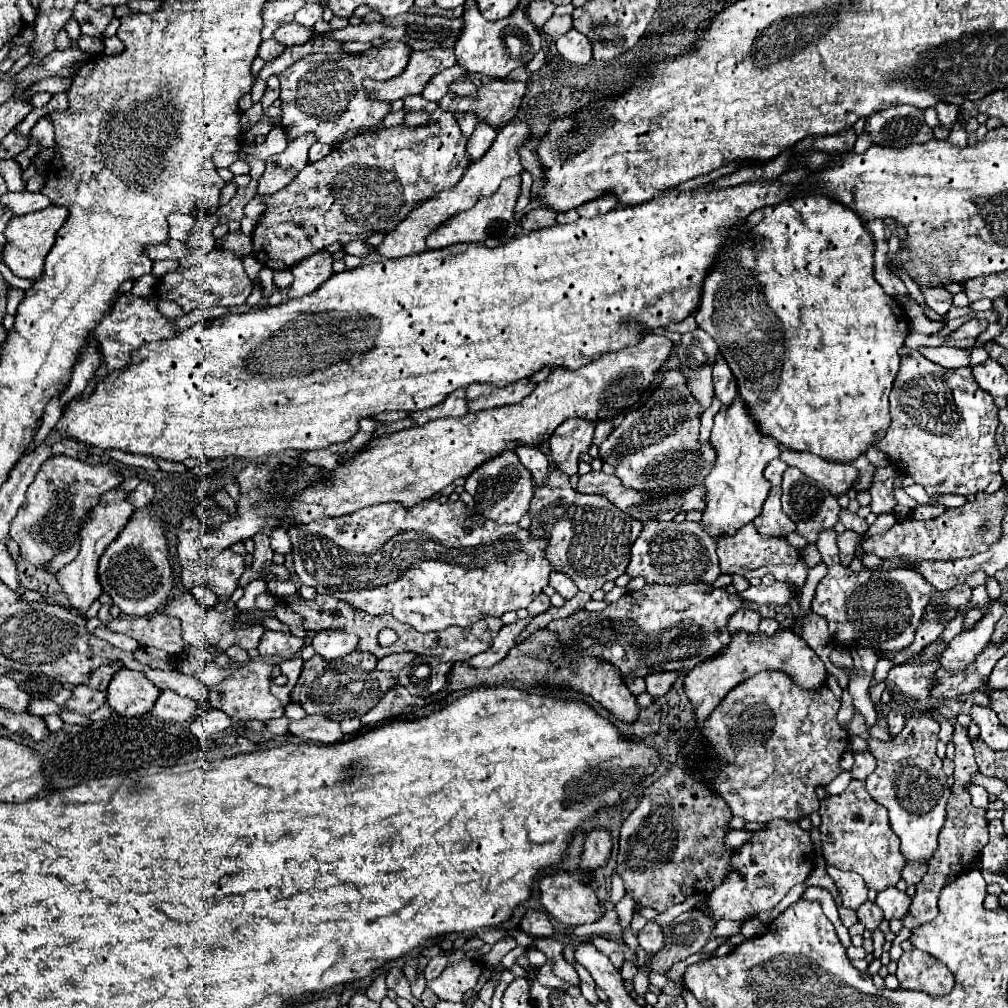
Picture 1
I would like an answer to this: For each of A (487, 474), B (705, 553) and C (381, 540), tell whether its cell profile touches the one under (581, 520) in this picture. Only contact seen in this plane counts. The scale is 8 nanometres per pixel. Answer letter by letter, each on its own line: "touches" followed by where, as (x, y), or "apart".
A: touches (530, 501)
B: touches (631, 546)
C: touches (546, 547)

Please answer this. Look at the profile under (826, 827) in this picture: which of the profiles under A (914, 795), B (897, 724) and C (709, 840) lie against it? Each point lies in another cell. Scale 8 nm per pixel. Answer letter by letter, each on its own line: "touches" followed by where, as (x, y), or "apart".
A: touches (888, 820)
B: apart
C: apart

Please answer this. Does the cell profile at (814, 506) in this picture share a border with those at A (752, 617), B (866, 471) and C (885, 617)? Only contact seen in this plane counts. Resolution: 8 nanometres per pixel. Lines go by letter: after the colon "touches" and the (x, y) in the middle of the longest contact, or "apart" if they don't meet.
A: apart
B: apart
C: touches (820, 532)

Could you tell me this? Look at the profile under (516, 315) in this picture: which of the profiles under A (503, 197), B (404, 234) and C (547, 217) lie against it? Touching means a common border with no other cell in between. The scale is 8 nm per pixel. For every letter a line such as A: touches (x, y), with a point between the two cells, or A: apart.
A: touches (473, 242)
B: touches (406, 256)
C: touches (539, 228)

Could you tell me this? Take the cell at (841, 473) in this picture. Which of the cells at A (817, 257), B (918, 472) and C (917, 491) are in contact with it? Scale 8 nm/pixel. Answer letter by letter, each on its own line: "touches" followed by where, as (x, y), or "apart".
A: touches (816, 454)
B: apart
C: apart

